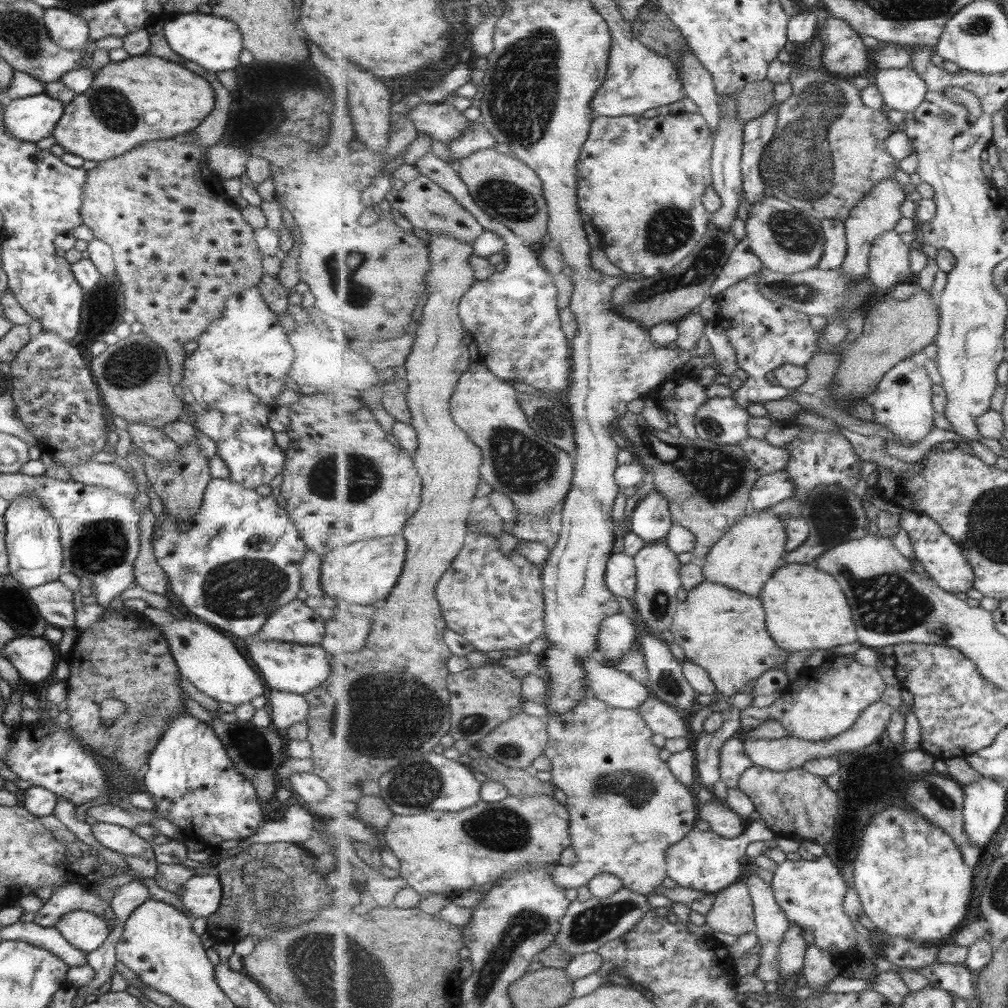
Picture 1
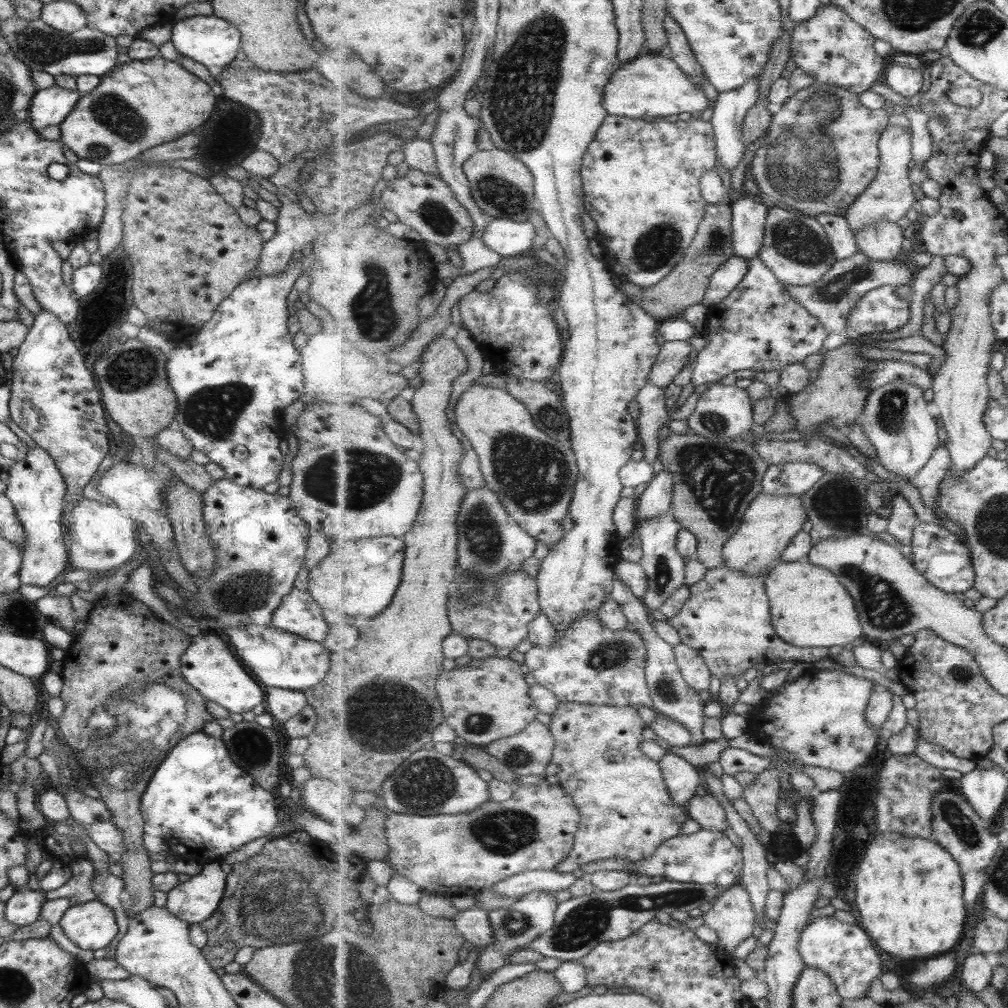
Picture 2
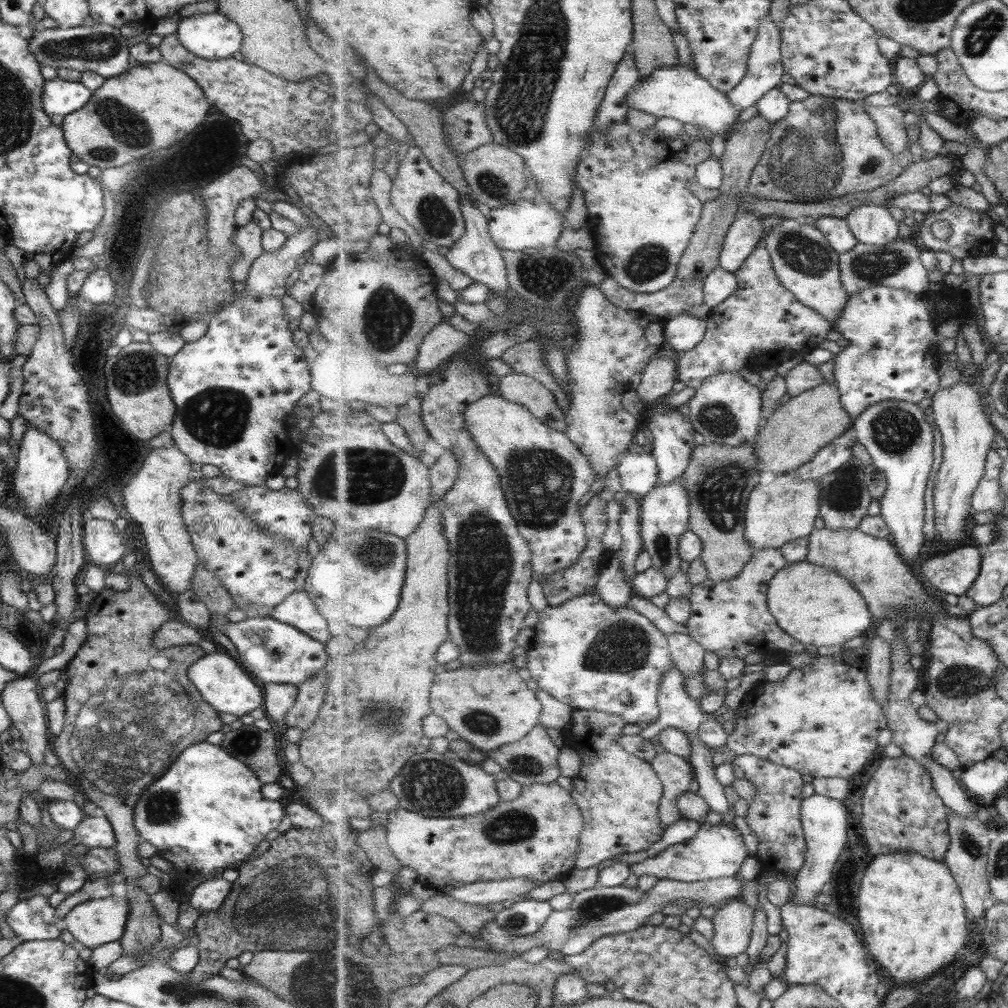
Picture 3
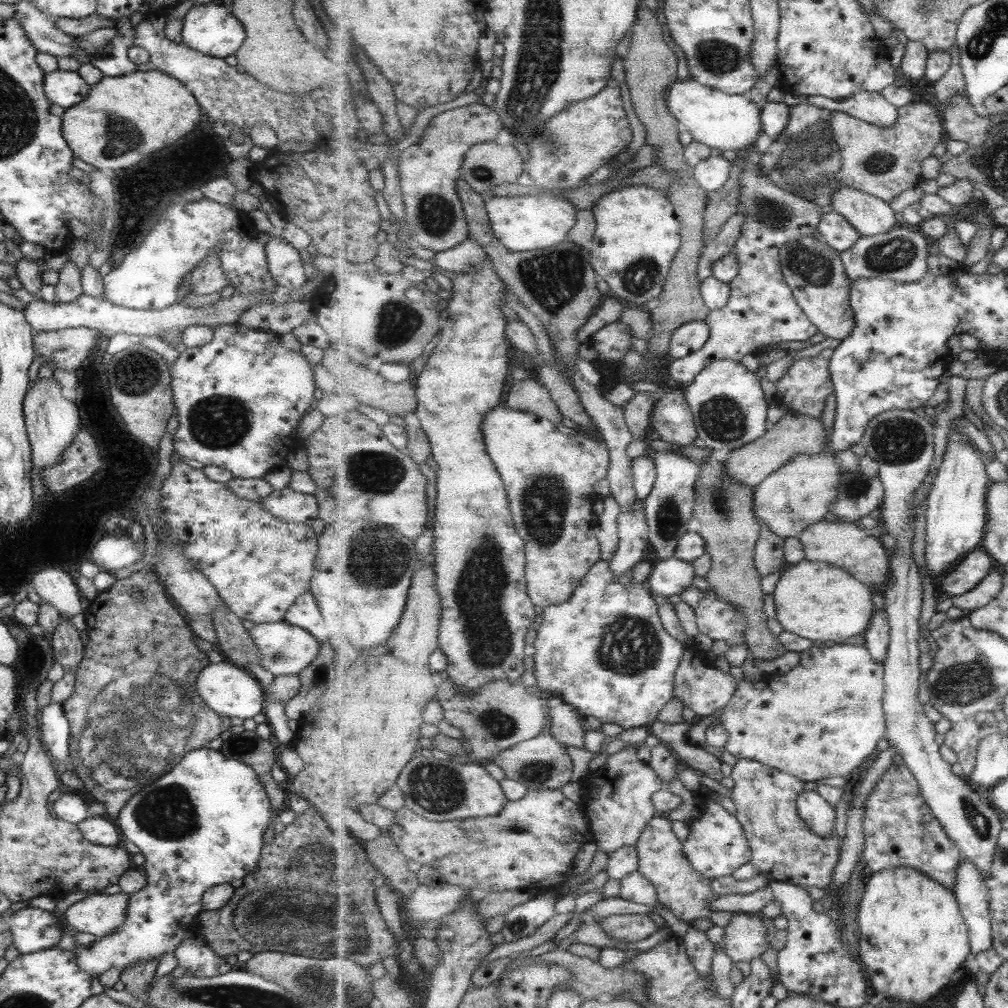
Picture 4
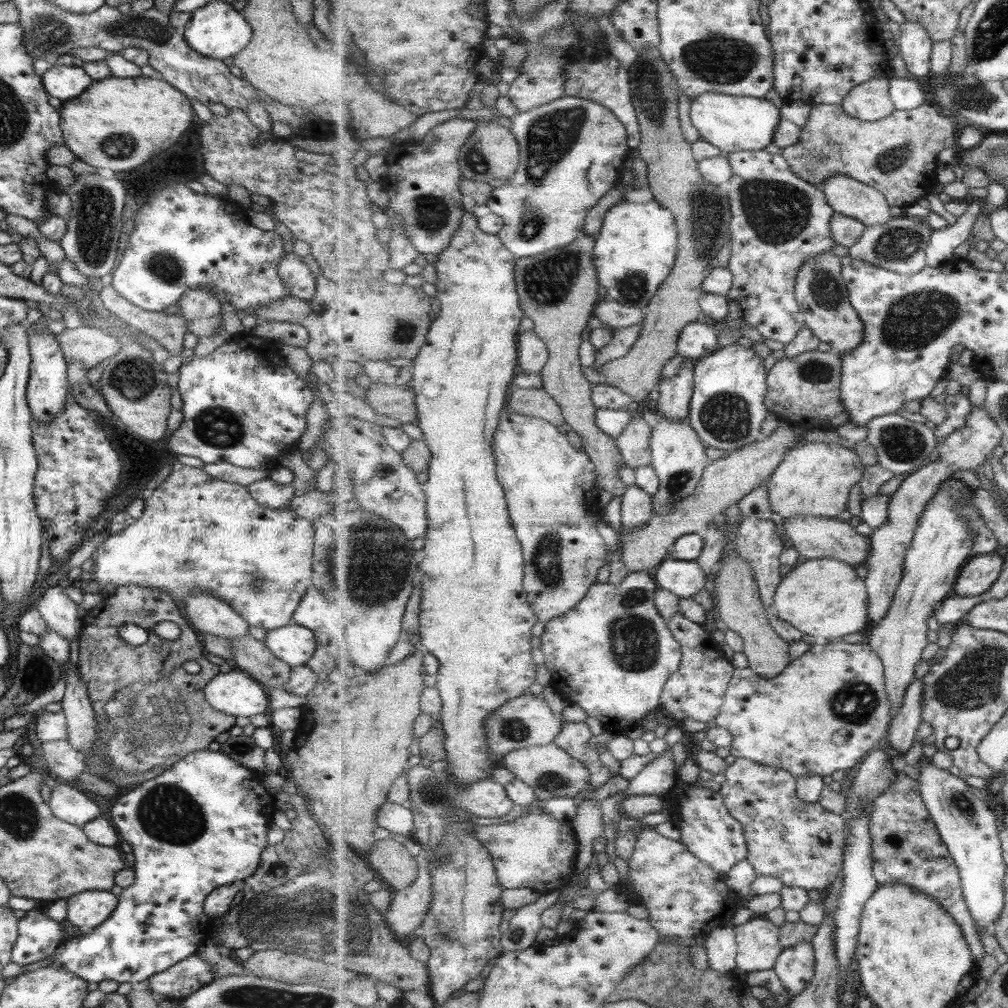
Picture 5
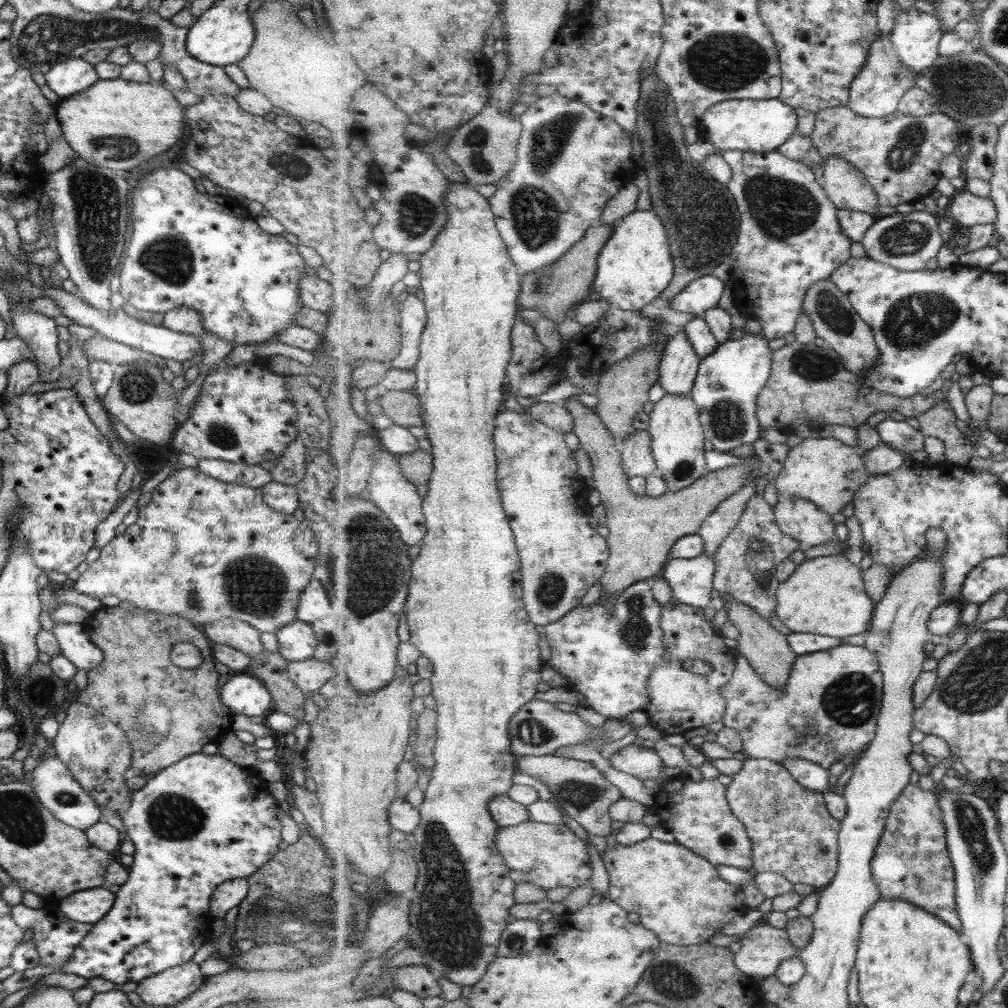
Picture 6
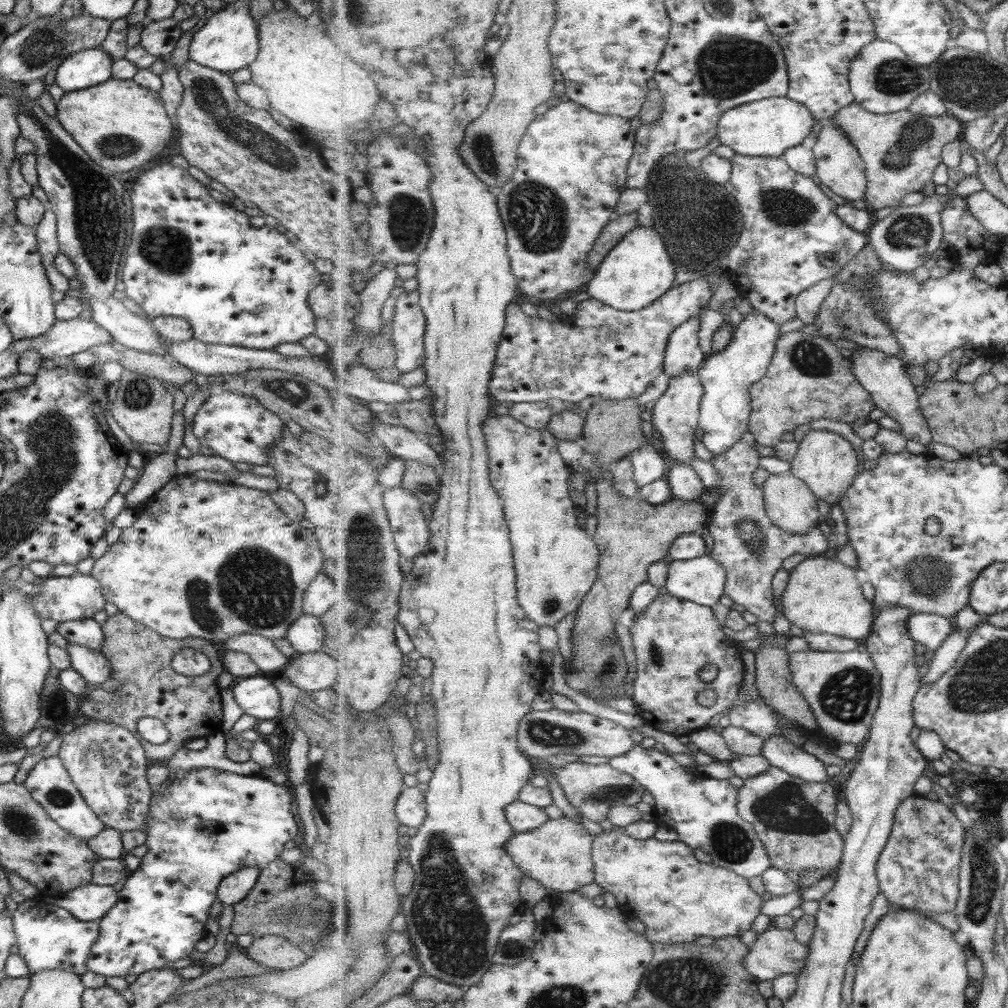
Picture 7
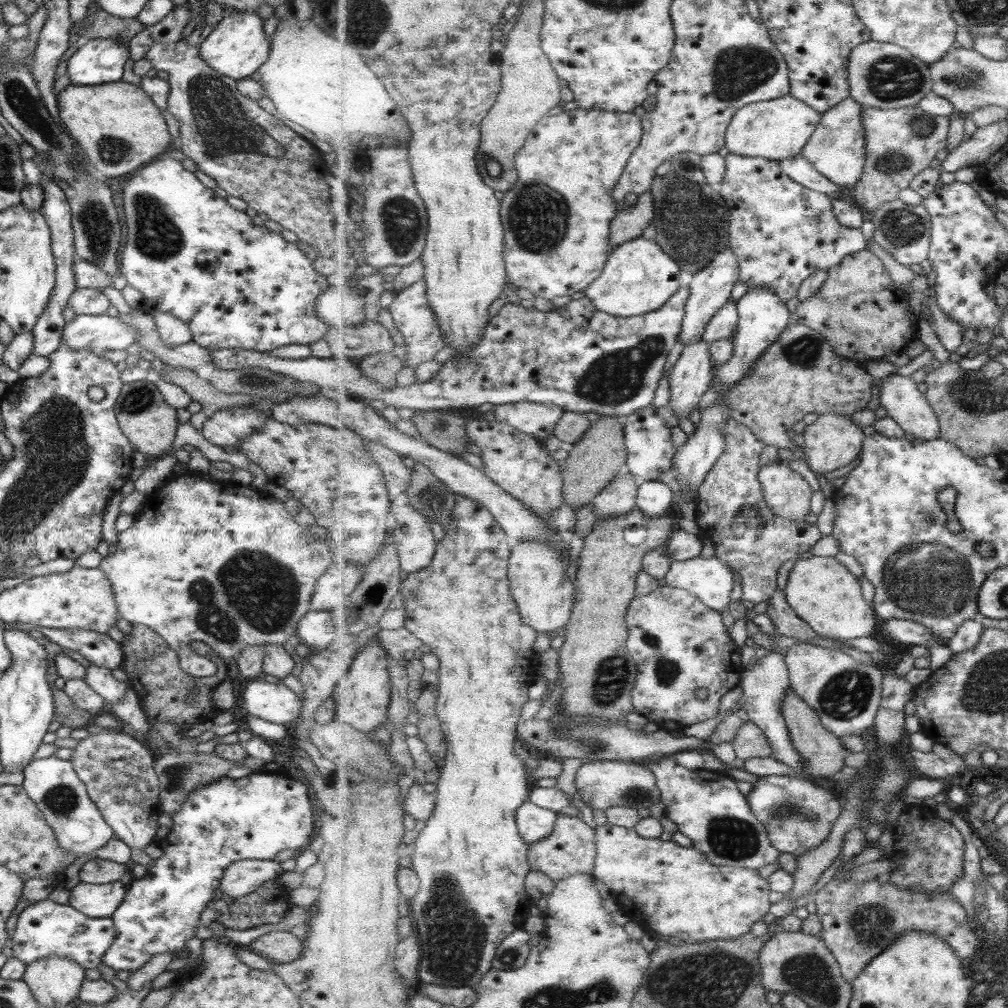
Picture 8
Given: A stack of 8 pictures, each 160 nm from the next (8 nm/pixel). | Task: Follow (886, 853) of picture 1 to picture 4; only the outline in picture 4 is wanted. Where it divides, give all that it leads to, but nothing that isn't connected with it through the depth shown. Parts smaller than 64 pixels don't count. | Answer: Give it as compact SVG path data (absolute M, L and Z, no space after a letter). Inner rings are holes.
M898 866L870 873L865 885L866 887L864 888L864 895L860 900L857 918L858 928L860 930L858 937L860 951L858 956L860 962L865 966L865 972L867 972L872 992L880 993L887 998L895 998L897 1002L909 1002L912 1006L921 1006L921 1004L925 1004L927 1000L935 998L949 982L952 982L951 976L957 972L957 968L967 960L967 956L969 956L969 952L971 952L970 928L966 923L966 918L963 916L958 898L955 893L949 892L943 884L939 884L939 882L932 879L929 875L923 874L923 871L910 866Z

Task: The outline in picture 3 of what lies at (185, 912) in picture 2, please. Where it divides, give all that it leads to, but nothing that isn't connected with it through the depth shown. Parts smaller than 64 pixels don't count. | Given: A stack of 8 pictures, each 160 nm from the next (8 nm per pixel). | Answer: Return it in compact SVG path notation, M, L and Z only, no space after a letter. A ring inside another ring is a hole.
M220 876L213 877L199 883L184 902L202 913L217 910L230 889L230 882L221 879Z

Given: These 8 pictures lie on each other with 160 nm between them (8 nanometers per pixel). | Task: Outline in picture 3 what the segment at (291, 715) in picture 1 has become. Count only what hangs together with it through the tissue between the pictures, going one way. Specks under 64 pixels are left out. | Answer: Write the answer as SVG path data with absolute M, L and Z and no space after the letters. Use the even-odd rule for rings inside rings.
M265 683L262 700L266 716L273 721L283 719L295 704L297 693L295 685Z

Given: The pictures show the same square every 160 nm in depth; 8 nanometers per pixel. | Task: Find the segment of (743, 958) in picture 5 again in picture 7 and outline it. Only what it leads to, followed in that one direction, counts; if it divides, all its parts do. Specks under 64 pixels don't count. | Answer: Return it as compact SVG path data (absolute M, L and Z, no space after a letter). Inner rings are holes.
M774 928L766 929L756 937L756 941L750 946L749 954L745 959L747 970L761 980L771 980L772 982L782 974L798 974L803 970L810 947L801 944L796 939L796 934L792 930Z

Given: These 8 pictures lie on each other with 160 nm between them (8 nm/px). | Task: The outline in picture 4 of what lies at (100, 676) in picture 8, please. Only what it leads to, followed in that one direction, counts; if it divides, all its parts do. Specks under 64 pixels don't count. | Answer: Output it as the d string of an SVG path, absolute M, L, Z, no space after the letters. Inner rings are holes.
M44 566L32 574L30 589L37 592L43 604L55 607L58 616L71 618L84 613L81 593L69 573L61 568Z

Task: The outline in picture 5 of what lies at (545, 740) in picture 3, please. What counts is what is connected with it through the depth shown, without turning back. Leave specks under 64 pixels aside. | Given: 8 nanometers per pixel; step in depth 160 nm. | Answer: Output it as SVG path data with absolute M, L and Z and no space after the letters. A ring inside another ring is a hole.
M556 743L515 750L501 759L504 768L513 773L515 778L529 784L540 800L575 798L581 790L596 789L593 786L590 770L580 760L571 757L563 748L559 748Z

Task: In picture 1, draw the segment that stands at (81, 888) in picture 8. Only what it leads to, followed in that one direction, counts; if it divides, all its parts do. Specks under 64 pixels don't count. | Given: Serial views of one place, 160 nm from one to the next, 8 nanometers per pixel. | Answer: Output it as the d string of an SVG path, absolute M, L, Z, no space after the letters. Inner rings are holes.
M83 910L62 914L54 927L73 948L82 953L97 949L109 934L106 921L100 915Z

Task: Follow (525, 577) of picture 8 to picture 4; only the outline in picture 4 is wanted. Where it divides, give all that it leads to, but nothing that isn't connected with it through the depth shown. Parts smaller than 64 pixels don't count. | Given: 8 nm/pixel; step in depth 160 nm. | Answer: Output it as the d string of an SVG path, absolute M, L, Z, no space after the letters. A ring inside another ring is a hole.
M507 405L496 406L495 410L491 410L487 414L487 418L482 422L482 430L486 442L487 452L491 455L493 462L498 467L498 471L502 474L502 479L506 483L506 491L510 498L510 509L515 514L515 524L519 528L519 534L523 534L523 538L527 540L526 552L526 579L528 590L532 601L537 608L547 606L557 606L567 603L570 598L574 596L579 584L582 583L583 577L597 564L598 560L602 558L602 551L600 550L600 542L598 539L598 528L600 527L600 515L593 510L593 500L600 500L602 496L597 496L596 486L597 480L604 480L608 478L608 470L610 469L611 457L610 448L603 442L603 440L595 440L587 434L571 436L567 433L560 432L549 419L531 412L523 412L521 410L513 410Z

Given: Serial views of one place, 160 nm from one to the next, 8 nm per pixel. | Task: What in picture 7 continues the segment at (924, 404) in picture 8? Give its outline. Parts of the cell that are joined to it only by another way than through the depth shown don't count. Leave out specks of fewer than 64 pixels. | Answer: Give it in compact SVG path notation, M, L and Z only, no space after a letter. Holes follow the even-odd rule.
M859 346L860 349L854 351L851 357L854 373L858 381L870 391L875 404L878 406L878 414L894 418L902 426L902 434L909 440L929 446L934 441L934 437L927 424L927 419L919 407L921 388L911 380L904 367L904 361L883 351Z

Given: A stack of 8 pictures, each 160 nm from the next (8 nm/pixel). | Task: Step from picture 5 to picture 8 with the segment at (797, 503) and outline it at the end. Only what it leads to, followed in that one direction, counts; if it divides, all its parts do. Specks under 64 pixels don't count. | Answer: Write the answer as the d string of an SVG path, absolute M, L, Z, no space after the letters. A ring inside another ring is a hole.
M835 414L819 415L814 423L806 425L803 435L805 443L802 448L806 454L806 463L814 474L819 472L823 475L853 462L861 454L866 439L862 426L853 422L849 416Z

